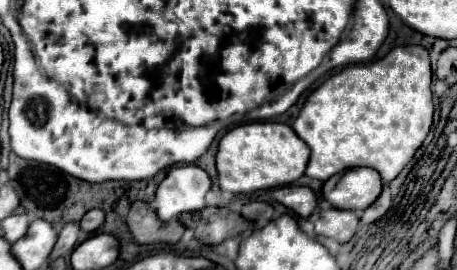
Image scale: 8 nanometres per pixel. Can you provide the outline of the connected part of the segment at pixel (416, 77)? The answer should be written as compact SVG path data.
M421 45L393 47L393 49L391 49L383 59L379 59L379 61L365 63L365 65L349 65L349 67L345 67L345 69L333 73L325 83L321 83L321 85L309 95L305 107L301 109L299 117L297 117L295 123L293 123L295 133L297 133L297 135L309 145L309 149L311 149L311 159L309 159L309 163L307 163L305 175L307 175L307 177L313 177L313 179L319 179L319 181L327 181L331 175L341 173L341 171L345 171L345 169L353 169L353 167L371 167L371 169L375 169L375 171L381 175L383 183L393 181L393 179L401 173L401 169L411 161L411 157L413 157L415 151L421 147L421 143L425 141L425 137L427 137L427 133L429 133L429 129L431 129L431 123L433 123L433 109L435 109L435 107L433 107L433 101L431 101L431 89L429 89L429 85L431 85L429 53L427 53L427 49L421 47Z

